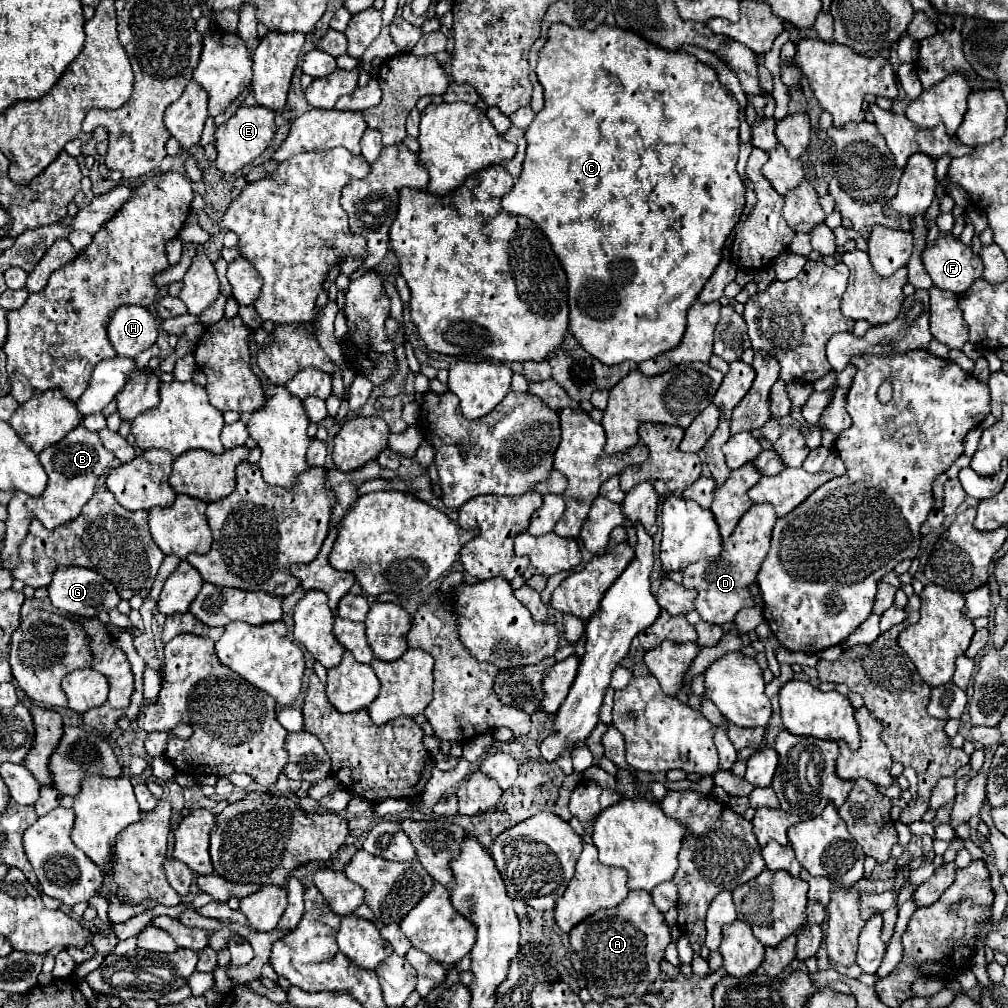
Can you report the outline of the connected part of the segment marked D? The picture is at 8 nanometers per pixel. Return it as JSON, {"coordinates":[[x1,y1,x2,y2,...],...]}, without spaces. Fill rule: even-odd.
{"coordinates":[[753,505,741,517,733,535,727,539,727,551,723,547,721,555,715,561,699,561,683,571,683,587,697,589,699,593,695,599,695,609,703,621,723,625,727,621,733,621,739,609,755,605,753,595,749,593,749,585,755,581,761,563,767,557,775,519,777,515,773,513,773,505]]}

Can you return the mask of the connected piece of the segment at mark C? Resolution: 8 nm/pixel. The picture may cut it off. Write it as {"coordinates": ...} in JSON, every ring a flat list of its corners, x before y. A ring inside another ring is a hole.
{"coordinates":[[561,23,551,25,549,37,539,51,539,63,535,73,545,89,545,107,537,113,537,117,525,131,527,157,523,161,523,171,513,189,501,199,501,205,507,213,525,215,535,221,549,239,555,255,559,257,567,273,571,309,569,331,575,335,575,339,579,339,581,347,605,365,617,365,623,361,641,363,667,349,677,347,685,333,685,313,715,271,717,263,721,261,721,249,725,245,725,239,739,223,745,209,745,187,739,173,735,171,739,153,741,107,737,99,719,83,713,67,697,61,685,51,665,53,665,49,657,49,655,45,649,45,649,41,641,41,637,33,629,33,607,23,599,25,593,31,567,27]]}

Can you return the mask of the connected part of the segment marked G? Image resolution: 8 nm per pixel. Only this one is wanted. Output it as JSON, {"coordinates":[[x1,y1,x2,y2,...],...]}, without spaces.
{"coordinates":[[61,567,53,573,53,581,47,587,49,591,49,599,53,603,53,607,57,607,63,613,69,615,79,615,79,617,95,617,99,611,109,611,113,607,117,607,117,603,121,601,117,589,113,583,105,581,105,577,101,577,97,571,93,569,85,569,85,567]]}

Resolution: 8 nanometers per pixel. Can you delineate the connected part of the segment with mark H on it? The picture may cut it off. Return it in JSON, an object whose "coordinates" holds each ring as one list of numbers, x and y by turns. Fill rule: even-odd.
{"coordinates":[[123,305,113,313,107,333,117,355,135,359,141,351,149,349,155,343,157,323,149,309]]}

